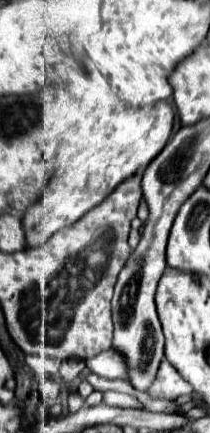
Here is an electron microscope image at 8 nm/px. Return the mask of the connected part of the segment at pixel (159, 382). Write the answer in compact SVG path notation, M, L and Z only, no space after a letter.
M162 360L162 366L158 368L158 378L154 378L154 390L146 390L146 394L154 400L176 400L190 392L190 384L184 382L166 360Z

